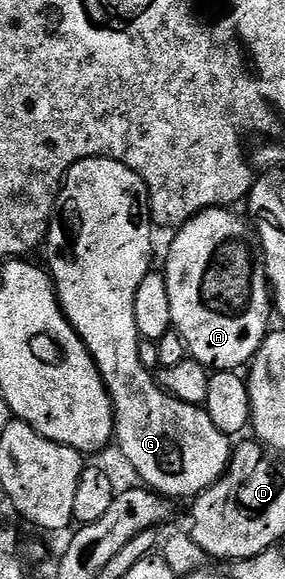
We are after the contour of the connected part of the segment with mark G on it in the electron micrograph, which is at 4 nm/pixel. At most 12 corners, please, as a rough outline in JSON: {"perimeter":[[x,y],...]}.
{"perimeter":[[83,159],[47,270],[143,486],[201,495],[234,450],[139,361],[148,190]]}

